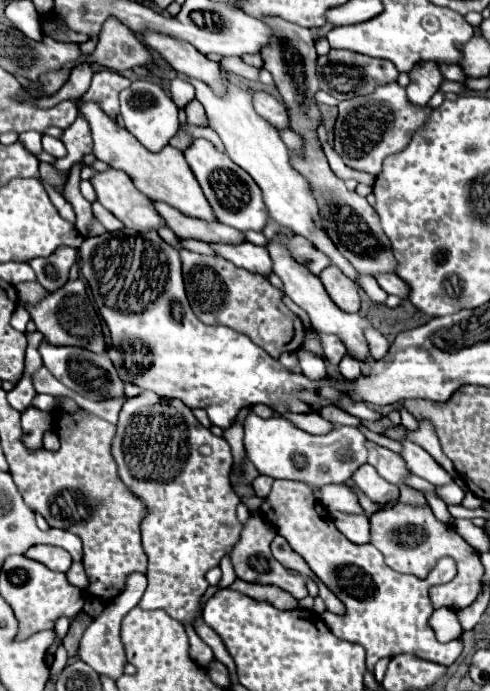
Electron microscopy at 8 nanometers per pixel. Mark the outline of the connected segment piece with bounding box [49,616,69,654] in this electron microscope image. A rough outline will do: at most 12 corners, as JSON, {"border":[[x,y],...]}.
{"border":[[59,618],[53,632],[57,640],[51,644],[49,654],[55,654],[69,630],[69,618]]}

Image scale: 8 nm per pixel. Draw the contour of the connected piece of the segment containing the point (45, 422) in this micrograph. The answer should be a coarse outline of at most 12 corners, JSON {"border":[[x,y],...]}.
{"border":[[29,407],[21,414],[23,442],[43,448],[52,412]]}

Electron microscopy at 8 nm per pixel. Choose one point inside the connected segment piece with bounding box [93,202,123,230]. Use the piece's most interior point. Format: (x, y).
(102, 214)

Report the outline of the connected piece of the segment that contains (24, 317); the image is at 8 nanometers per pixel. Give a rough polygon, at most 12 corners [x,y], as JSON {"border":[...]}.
{"border":[[17,308],[11,316],[11,326],[25,332],[29,314]]}

